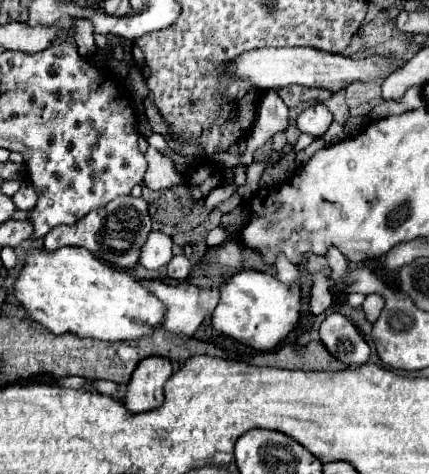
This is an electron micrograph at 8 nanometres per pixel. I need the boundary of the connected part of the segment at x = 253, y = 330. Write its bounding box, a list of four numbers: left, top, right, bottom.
[212,270,302,352]

